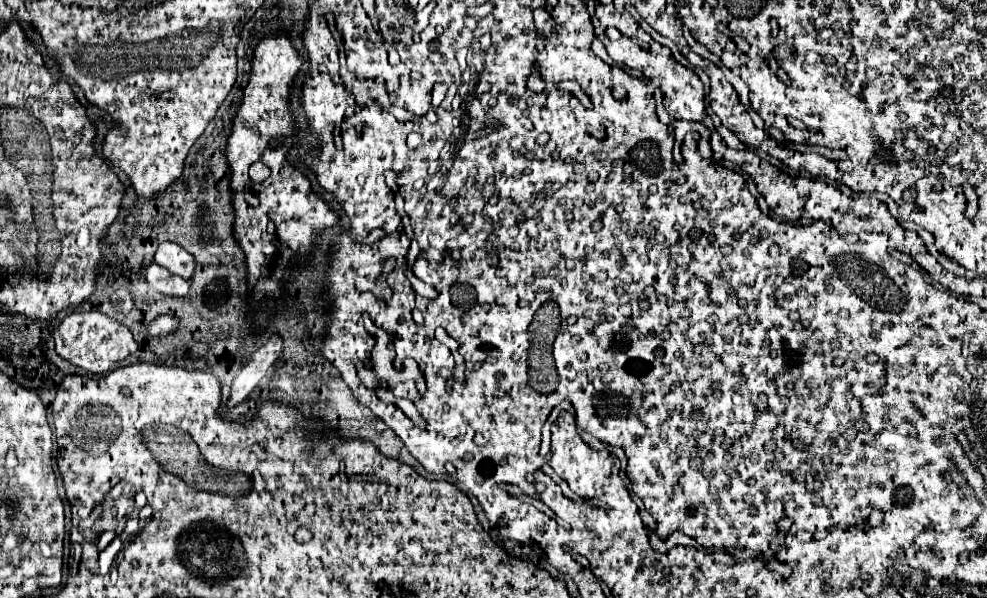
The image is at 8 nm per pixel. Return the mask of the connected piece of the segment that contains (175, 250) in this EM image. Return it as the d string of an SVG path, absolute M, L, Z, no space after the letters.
M163 242L159 244L157 252L155 252L155 262L163 268L167 268L171 274L177 274L185 280L189 280L193 276L195 270L195 260L189 252L185 252L179 244L175 242Z

